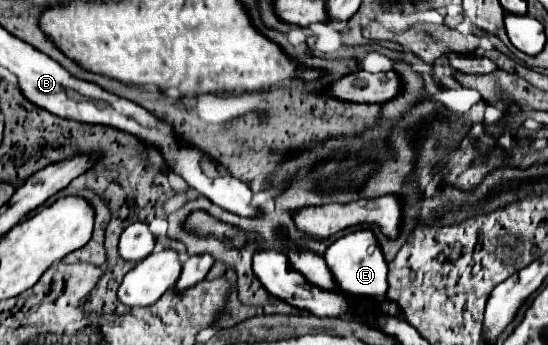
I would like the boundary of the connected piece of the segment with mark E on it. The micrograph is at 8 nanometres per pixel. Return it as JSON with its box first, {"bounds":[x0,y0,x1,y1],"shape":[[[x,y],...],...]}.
{"bounds":[327,230,387,298],"shape":[[[357,230],[349,232],[343,238],[335,240],[327,248],[327,266],[333,272],[333,278],[341,286],[343,292],[353,296],[367,296],[367,298],[381,298],[385,296],[387,288],[387,260],[373,236],[371,230]]]}

